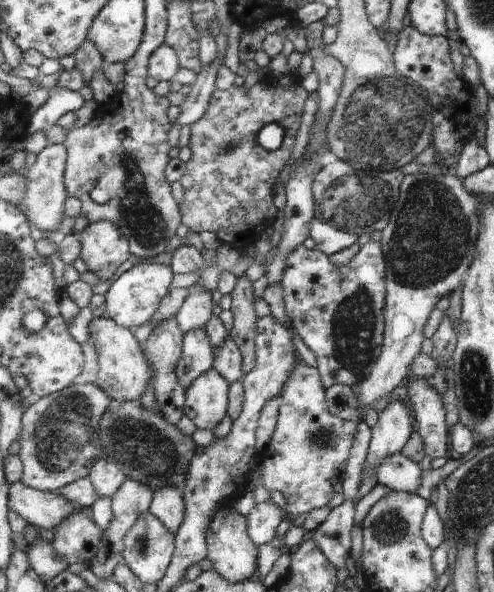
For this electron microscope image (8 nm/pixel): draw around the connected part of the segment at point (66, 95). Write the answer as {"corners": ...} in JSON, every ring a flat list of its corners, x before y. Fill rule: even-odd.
{"corners":[[63,86,51,88,50,91,49,101,30,117,27,133,49,130,51,125,57,124,65,114,79,111,87,103,86,97,79,91]]}

